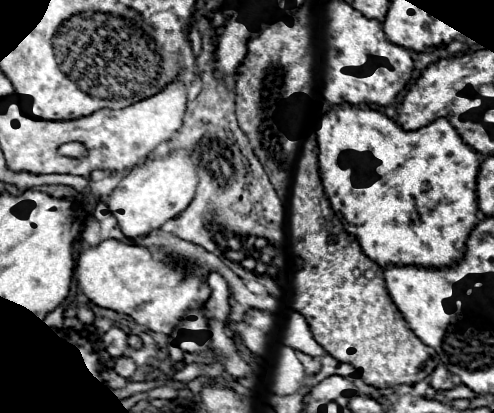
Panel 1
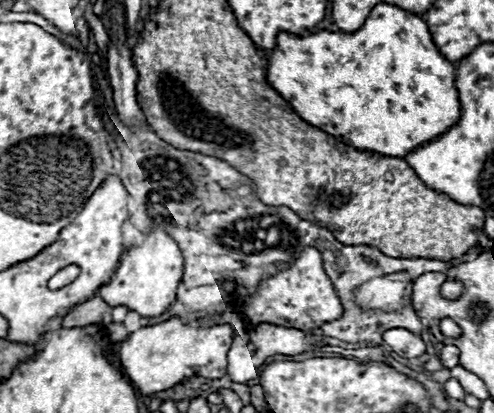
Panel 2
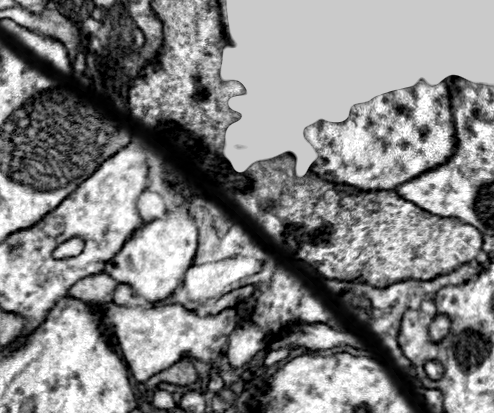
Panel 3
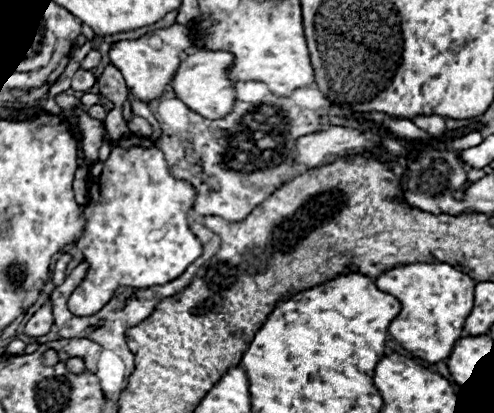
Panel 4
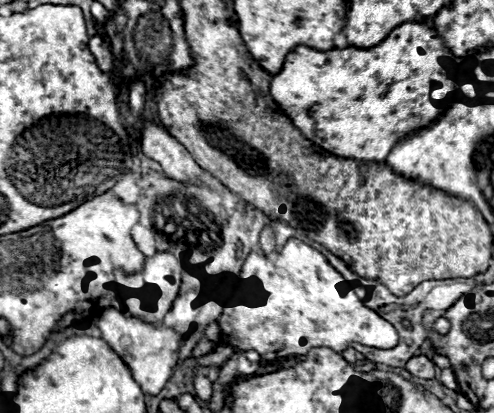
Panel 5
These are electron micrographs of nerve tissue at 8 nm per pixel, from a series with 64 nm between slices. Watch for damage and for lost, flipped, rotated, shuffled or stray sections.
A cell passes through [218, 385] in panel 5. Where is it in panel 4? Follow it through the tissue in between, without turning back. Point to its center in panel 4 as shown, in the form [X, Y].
[93, 132]

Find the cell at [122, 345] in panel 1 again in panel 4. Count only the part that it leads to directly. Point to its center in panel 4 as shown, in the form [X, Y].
[81, 79]

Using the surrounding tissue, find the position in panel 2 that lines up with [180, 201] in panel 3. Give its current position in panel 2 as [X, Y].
[161, 236]

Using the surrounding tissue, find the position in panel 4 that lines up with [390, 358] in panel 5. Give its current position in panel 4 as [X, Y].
[56, 300]

